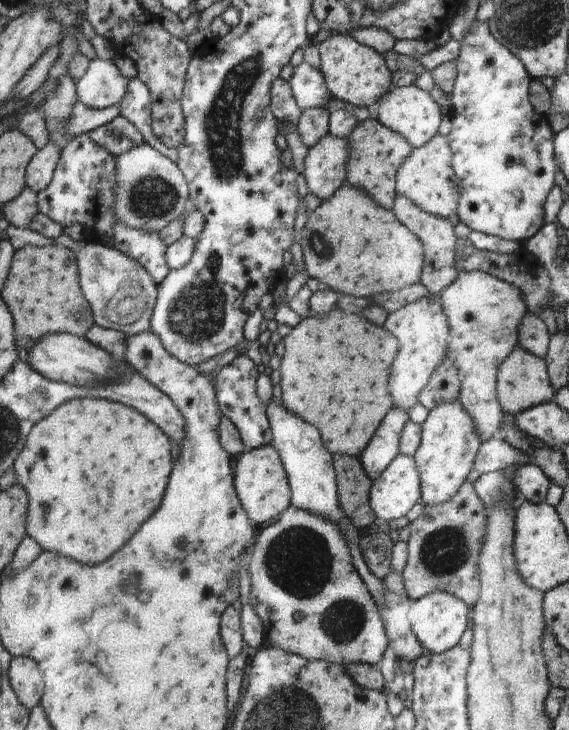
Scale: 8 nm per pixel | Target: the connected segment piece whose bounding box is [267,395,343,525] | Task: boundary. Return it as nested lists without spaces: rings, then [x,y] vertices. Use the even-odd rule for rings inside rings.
[[[276,395],[268,403],[268,420],[272,423],[274,439],[271,444],[279,451],[283,467],[291,481],[292,506],[316,512],[316,516],[326,516],[340,525],[343,512],[338,502],[336,473],[333,467],[333,455],[324,446],[320,432],[312,424],[300,420],[290,410],[284,408]]]

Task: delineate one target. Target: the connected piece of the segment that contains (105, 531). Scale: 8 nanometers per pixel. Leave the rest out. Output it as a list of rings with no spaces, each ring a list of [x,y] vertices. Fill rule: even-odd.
[[[76,398],[64,404],[58,410],[52,412],[52,415],[42,420],[34,427],[30,438],[28,438],[27,447],[24,448],[23,454],[16,460],[15,470],[20,478],[19,482],[28,488],[31,494],[31,516],[29,522],[29,535],[36,538],[44,547],[44,550],[60,552],[68,556],[70,560],[76,560],[82,564],[99,565],[110,560],[118,551],[122,551],[132,539],[135,538],[136,532],[160,510],[168,482],[171,482],[170,476],[174,474],[175,462],[172,456],[172,442],[167,432],[160,428],[159,424],[150,420],[146,414],[128,406],[122,402],[108,398]]]

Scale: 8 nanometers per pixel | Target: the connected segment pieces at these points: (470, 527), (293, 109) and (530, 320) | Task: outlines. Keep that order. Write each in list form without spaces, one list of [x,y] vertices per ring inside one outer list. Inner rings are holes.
[[[465,482],[453,499],[425,506],[422,514],[410,522],[407,564],[401,572],[410,600],[422,599],[433,591],[443,591],[459,597],[468,606],[476,605],[481,594],[478,564],[487,534],[487,512],[474,484]]]
[[[277,79],[270,94],[271,110],[275,120],[278,120],[280,125],[297,127],[303,112],[295,101],[291,85],[283,79]]]
[[[527,313],[518,331],[519,343],[527,352],[544,359],[550,351],[551,336],[543,316]]]

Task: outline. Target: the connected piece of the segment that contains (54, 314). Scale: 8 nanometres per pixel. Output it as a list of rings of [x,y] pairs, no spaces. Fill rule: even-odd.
[[[31,243],[25,248],[18,249],[3,296],[12,313],[15,314],[17,343],[28,351],[31,351],[40,340],[46,339],[51,334],[70,333],[87,338],[88,332],[97,323],[95,310],[92,309],[91,302],[83,292],[77,252],[61,245],[38,247]]]

